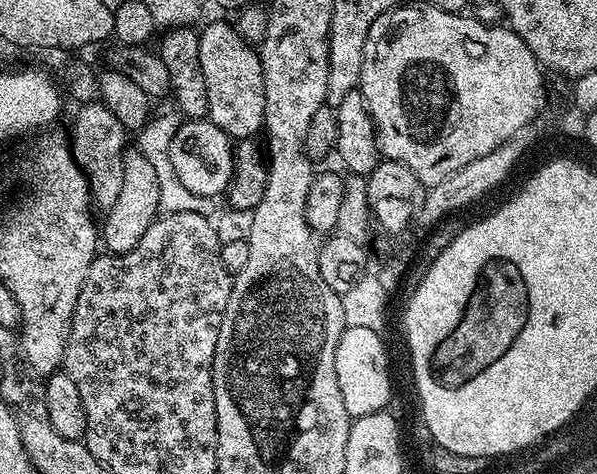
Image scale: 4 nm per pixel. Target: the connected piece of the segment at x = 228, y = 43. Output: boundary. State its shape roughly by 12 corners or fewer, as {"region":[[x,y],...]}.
{"region":[[231,21],[199,35],[207,121],[264,129],[259,53]]}

